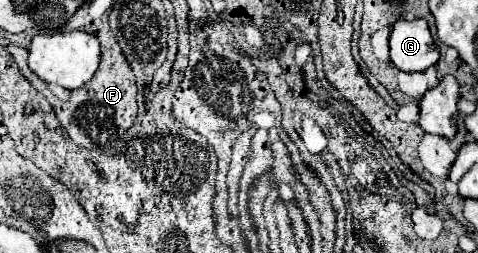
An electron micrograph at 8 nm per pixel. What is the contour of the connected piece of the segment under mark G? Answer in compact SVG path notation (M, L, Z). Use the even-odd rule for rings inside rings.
M396 20L390 34L390 60L398 70L422 72L440 56L426 20Z

